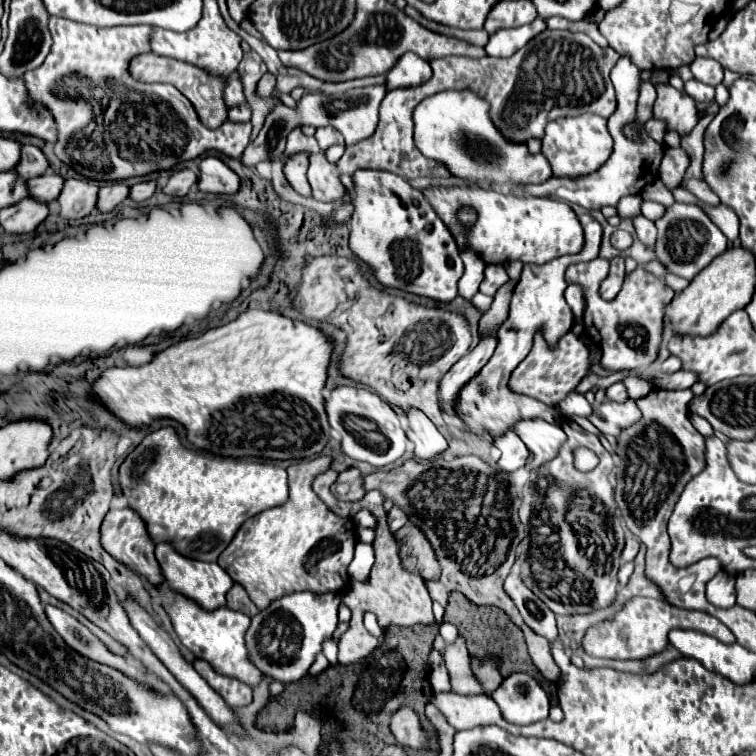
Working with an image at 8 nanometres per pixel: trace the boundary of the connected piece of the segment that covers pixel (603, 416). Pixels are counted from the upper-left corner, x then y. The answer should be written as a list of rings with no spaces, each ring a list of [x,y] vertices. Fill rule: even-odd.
[[[632,399],[624,403],[614,403],[614,401],[604,401],[602,405],[594,407],[592,415],[588,421],[600,429],[602,435],[620,435],[620,429],[626,429],[628,425],[634,425],[640,419],[640,409]]]

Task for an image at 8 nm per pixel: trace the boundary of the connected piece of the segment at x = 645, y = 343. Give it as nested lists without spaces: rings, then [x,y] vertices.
[[[600,257],[570,265],[566,271],[568,283],[584,287],[586,311],[584,331],[602,349],[602,367],[608,371],[634,371],[652,365],[658,359],[658,349],[664,339],[664,307],[674,299],[674,291],[666,287],[658,277],[638,267],[626,275],[622,291],[612,301],[604,301],[599,295],[599,284],[609,272],[609,261]]]

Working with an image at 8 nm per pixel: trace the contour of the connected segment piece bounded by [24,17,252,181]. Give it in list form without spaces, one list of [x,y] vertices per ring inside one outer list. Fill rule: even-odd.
[[[60,17],[50,19],[50,33],[54,45],[40,67],[24,75],[32,101],[50,109],[58,125],[58,141],[54,153],[60,161],[74,167],[88,179],[120,181],[138,177],[152,171],[172,169],[182,161],[194,159],[204,151],[216,149],[238,159],[250,139],[250,123],[224,121],[218,129],[208,129],[200,123],[194,105],[172,85],[166,83],[140,83],[128,73],[128,65],[136,51],[150,51],[152,27],[94,27]],[[88,99],[102,99],[102,109],[96,111]]]

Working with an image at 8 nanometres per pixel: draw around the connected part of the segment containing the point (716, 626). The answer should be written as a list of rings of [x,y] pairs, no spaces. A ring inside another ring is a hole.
[[[632,597],[622,611],[618,611],[612,619],[602,621],[590,627],[584,635],[582,647],[592,657],[606,657],[606,659],[644,659],[654,653],[660,653],[668,645],[668,631],[670,629],[694,629],[708,633],[722,643],[734,643],[732,631],[726,629],[716,617],[700,611],[686,611],[672,607],[664,601],[646,599],[646,597]]]

